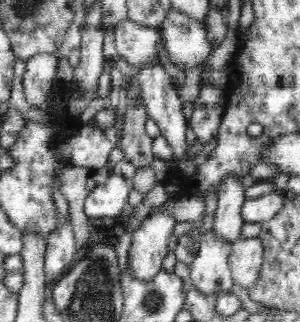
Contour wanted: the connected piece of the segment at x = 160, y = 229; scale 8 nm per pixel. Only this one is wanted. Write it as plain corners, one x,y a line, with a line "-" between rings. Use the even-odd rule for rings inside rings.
166,210
152,211
132,237
128,252
129,276
140,282
152,282
162,270
168,243
177,221

